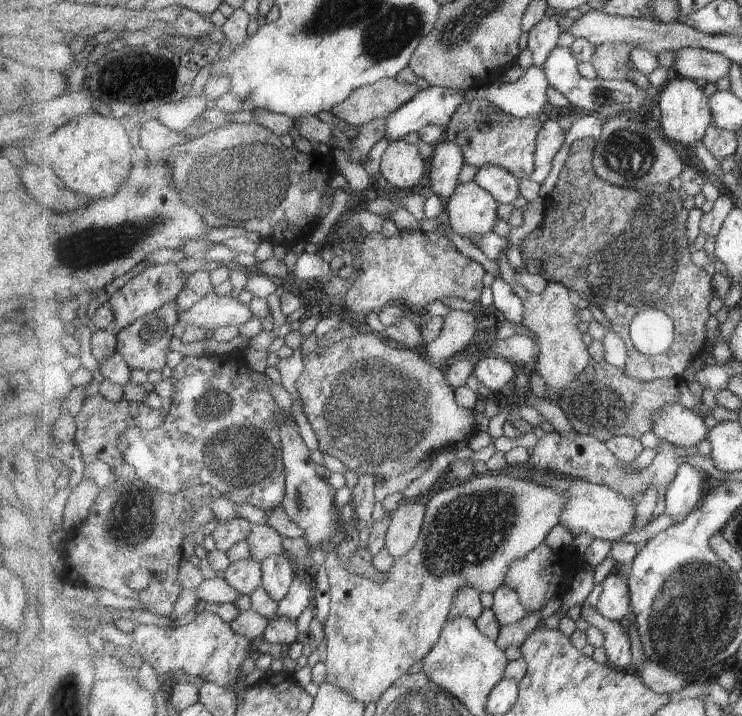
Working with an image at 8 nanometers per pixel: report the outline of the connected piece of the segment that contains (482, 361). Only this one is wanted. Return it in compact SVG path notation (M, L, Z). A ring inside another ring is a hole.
M495 355L480 356L474 370L478 382L489 388L492 397L507 384L511 385L518 372L518 365Z

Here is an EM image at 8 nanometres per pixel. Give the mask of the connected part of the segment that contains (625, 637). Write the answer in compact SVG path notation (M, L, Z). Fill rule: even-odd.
M581 606L581 616L590 625L596 626L605 634L605 650L607 662L616 669L631 670L633 652L631 652L631 638L621 621L617 622L603 616L593 606Z

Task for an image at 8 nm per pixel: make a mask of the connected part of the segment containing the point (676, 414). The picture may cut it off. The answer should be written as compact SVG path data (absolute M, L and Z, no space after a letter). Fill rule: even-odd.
M667 404L656 414L654 434L661 444L669 443L675 448L691 449L702 440L708 440L710 428L699 416L699 412L685 408L681 404Z

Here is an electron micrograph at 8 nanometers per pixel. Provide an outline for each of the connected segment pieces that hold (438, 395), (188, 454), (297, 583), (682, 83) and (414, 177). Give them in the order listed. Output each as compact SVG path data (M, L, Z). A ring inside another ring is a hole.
M365 333L353 336L353 338L344 338L341 342L321 348L317 346L312 353L304 356L305 370L297 380L297 391L300 396L304 414L311 424L316 438L318 439L319 450L322 453L327 453L340 459L345 467L355 471L359 476L367 473L374 474L378 477L391 478L399 476L400 474L409 472L411 469L420 465L425 459L431 456L427 452L434 452L435 450L455 448L457 442L469 442L471 437L477 432L478 426L475 423L475 411L471 408L465 408L456 399L456 391L449 384L446 376L446 367L435 364L433 360L429 360L429 356L423 349L411 349L409 347L395 348L391 346L387 340L383 340L379 334Z
M205 353L199 357L183 357L180 363L171 372L170 379L173 380L173 384L175 384L175 396L173 396L172 406L168 412L167 418L160 427L152 430L131 427L120 435L118 450L121 451L124 461L136 468L136 473L141 480L145 481L149 486L161 490L161 492L175 494L201 484L210 484L217 495L227 496L229 500L233 500L233 502L238 505L250 504L266 512L273 511L275 508L280 507L286 496L287 472L284 465L282 439L280 438L281 420L279 420L279 406L277 406L277 402L274 400L275 398L271 396L271 392L267 389L258 388L260 385L257 384L256 380L251 378L251 374L249 374L251 372L255 377L257 372L251 370L246 361L238 353L224 356Z
M298 570L287 598L280 601L279 617L297 620L303 614L303 610L311 604L311 598L314 598L314 589L307 581L304 572Z
M687 77L666 81L660 89L658 108L661 110L659 129L671 143L682 148L693 149L697 142L702 142L715 120L710 97L703 96L703 88Z
M405 140L391 141L382 155L380 174L391 186L411 190L425 176L425 160L416 144Z

